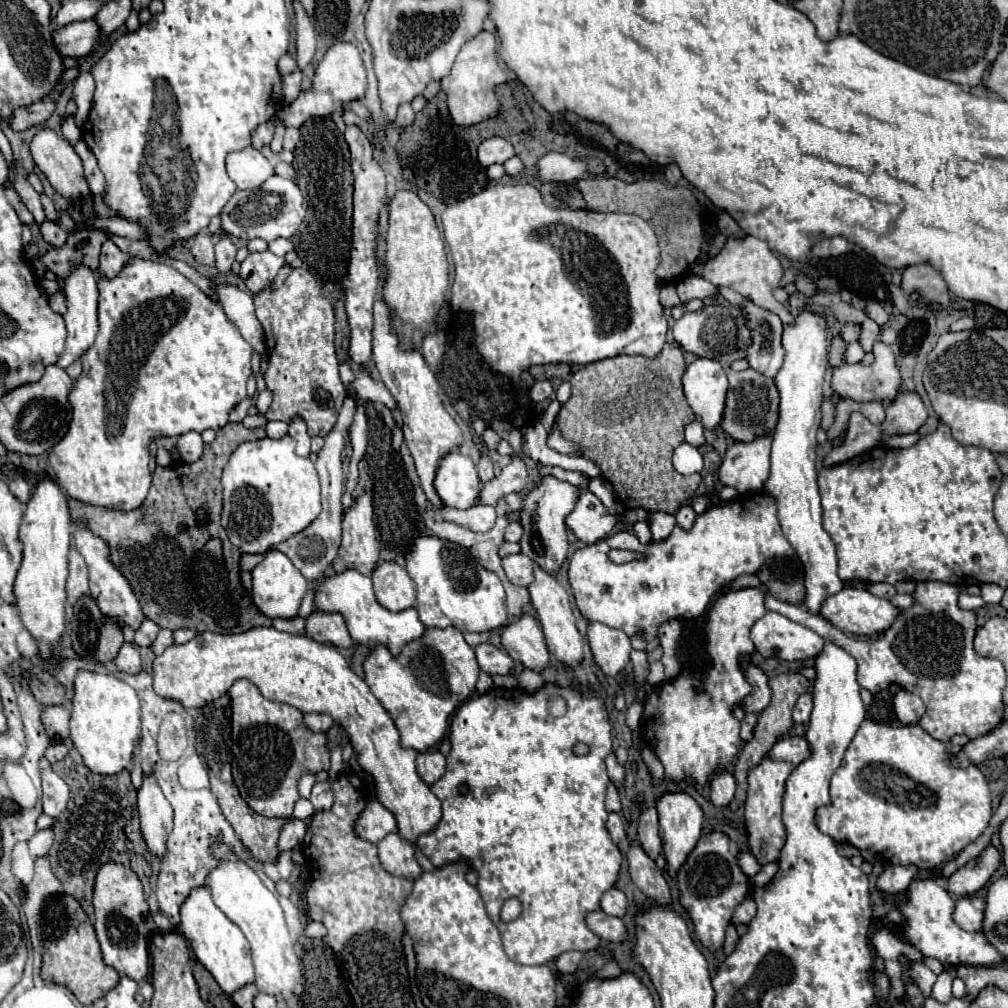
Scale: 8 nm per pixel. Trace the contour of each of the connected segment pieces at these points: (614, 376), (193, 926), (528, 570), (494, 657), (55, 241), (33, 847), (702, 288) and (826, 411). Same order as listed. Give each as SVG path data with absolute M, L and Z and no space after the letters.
M665 343L663 351L653 359L641 355L617 355L583 365L571 375L573 391L557 415L557 425L565 439L577 443L583 449L583 457L593 459L601 467L603 477L613 485L615 493L625 503L625 509L641 507L647 511L677 513L679 507L693 497L701 483L699 473L681 475L671 463L675 447L685 441L685 427L695 421L695 413L687 405L681 387L681 375L685 367L687 365L681 347Z
M193 889L191 895L181 905L181 933L189 941L195 957L205 965L205 969L215 977L219 987L233 995L237 989L255 983L249 943L243 935L243 931L229 921L223 911L213 903L211 893L207 889Z
M523 553L507 555L503 559L503 569L507 579L517 587L527 587L533 581L533 563Z
M481 643L475 647L475 655L479 661L481 671L489 675L509 675L515 661L507 655L507 651L491 645L491 643Z
M45 221L41 225L41 233L43 233L43 239L53 247L63 247L69 235L59 223L53 223L53 221Z
M39 831L31 841L29 841L29 853L31 853L31 857L33 857L33 861L37 859L37 857L45 857L47 855L47 851L49 851L49 847L51 847L51 843L53 843L53 831Z
M687 275L687 277L683 277L677 283L677 295L679 295L679 299L681 299L683 305L687 301L691 301L691 299L711 297L711 295L715 295L715 291L717 291L715 285L711 285L709 281L701 279L701 277L695 277L695 275Z
M829 399L829 401L823 401L823 421L821 421L821 427L823 427L823 429L829 429L829 427L831 427L831 423L833 423L835 401L837 401L837 399Z

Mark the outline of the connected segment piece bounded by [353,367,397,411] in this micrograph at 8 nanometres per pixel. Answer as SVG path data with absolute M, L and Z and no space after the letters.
M359 367L355 369L355 381L353 387L357 391L357 395L363 401L373 401L373 403L383 403L387 409L395 411L397 409L397 401L395 397L387 391L387 387L381 383L379 377L375 377L373 373L369 373L367 369Z

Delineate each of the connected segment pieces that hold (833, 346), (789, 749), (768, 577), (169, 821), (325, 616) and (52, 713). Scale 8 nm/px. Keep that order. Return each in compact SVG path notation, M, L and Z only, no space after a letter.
M839 335L831 337L831 341L829 341L829 351L827 351L827 355L829 355L829 365L831 365L831 367L839 367L841 361L843 361L843 353L845 353L845 343L843 343L843 339L841 339Z
M789 737L789 739L777 741L775 747L769 751L769 757L799 765L801 761L811 757L811 747L805 737Z
M797 557L773 559L757 573L761 585L779 601L801 603L805 595L803 567Z
M143 777L143 785L137 791L139 795L139 817L141 817L141 835L147 843L147 851L163 859L167 853L167 837L173 829L173 809L163 797L159 785L153 777Z
M311 613L307 617L307 637L319 643L333 643L335 647L351 647L353 641L347 633L345 621L339 613Z
M49 705L41 711L41 723L45 727L47 737L53 743L61 743L69 739L69 711L61 705Z

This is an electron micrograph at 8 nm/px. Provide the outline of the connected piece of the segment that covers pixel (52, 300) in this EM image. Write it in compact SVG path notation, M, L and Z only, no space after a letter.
M59 277L57 283L59 283L59 291L49 297L49 307L51 307L55 313L63 315L63 311L67 311L67 309L65 309L65 295L63 295L63 285L65 285L65 281Z

